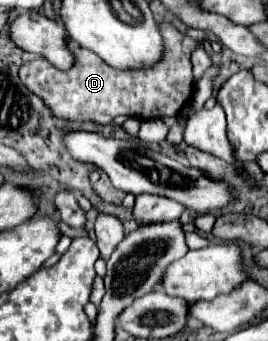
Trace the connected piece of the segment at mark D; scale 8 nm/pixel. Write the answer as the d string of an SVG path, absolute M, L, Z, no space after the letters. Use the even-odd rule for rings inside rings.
M162 23L160 33L164 37L164 47L166 47L166 55L162 57L164 61L156 63L152 69L146 69L146 71L114 71L114 67L102 63L102 59L98 59L98 55L94 55L94 51L86 51L78 45L72 45L72 49L76 53L76 65L72 69L62 71L62 69L56 69L46 59L34 59L34 61L24 63L20 67L18 75L20 75L20 81L32 93L42 97L44 103L62 119L74 119L74 121L80 119L80 121L94 121L94 123L106 125L118 115L130 115L130 117L136 117L136 119L156 119L156 117L164 117L164 115L178 115L180 109L190 99L190 91L192 91L192 85L194 85L190 53L196 47L196 41L190 39L188 35L182 35L170 23Z

